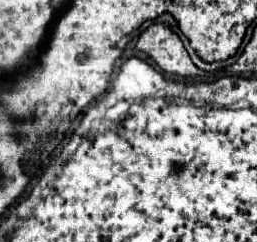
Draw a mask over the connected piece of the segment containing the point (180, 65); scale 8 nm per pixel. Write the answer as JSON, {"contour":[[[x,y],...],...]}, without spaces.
{"contour":[[[153,23],[130,41],[130,49],[148,53],[162,71],[176,73],[187,78],[200,77],[204,73],[190,59],[180,37],[164,23]]]}

